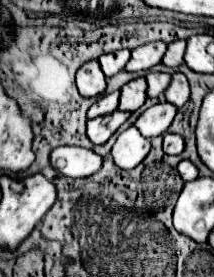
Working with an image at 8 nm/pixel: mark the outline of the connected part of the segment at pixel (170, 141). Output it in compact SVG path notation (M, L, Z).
M165 133L163 139L163 151L169 155L179 155L185 149L185 141L181 135L173 135L173 133Z

